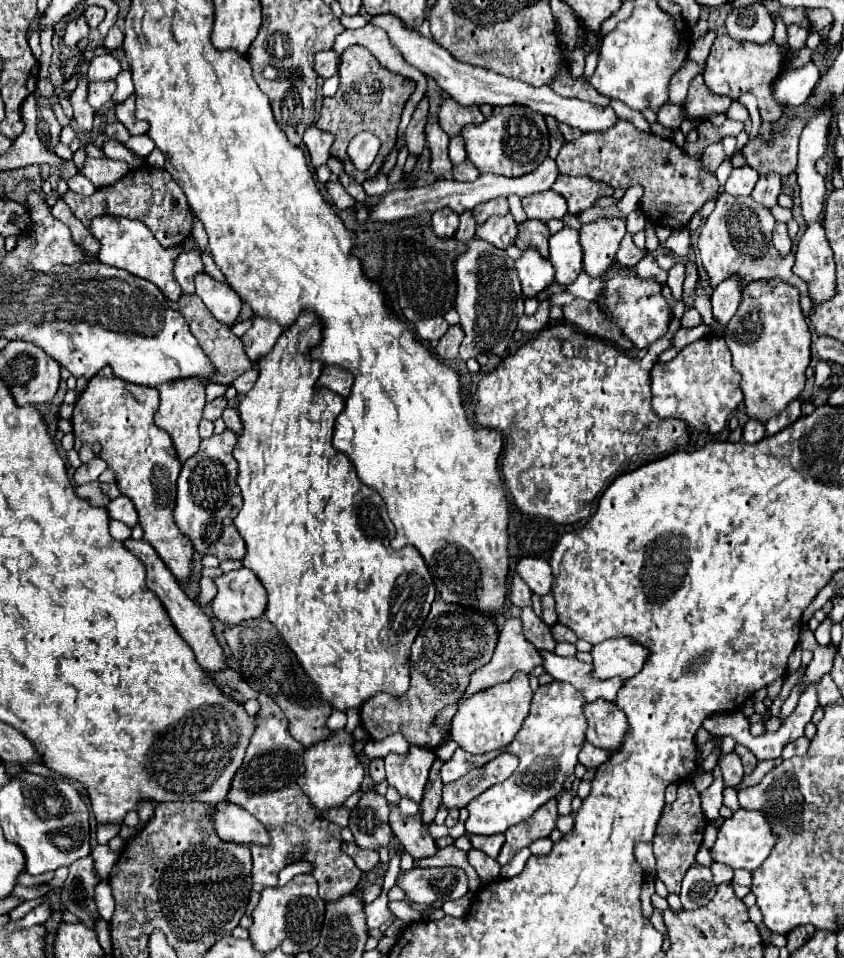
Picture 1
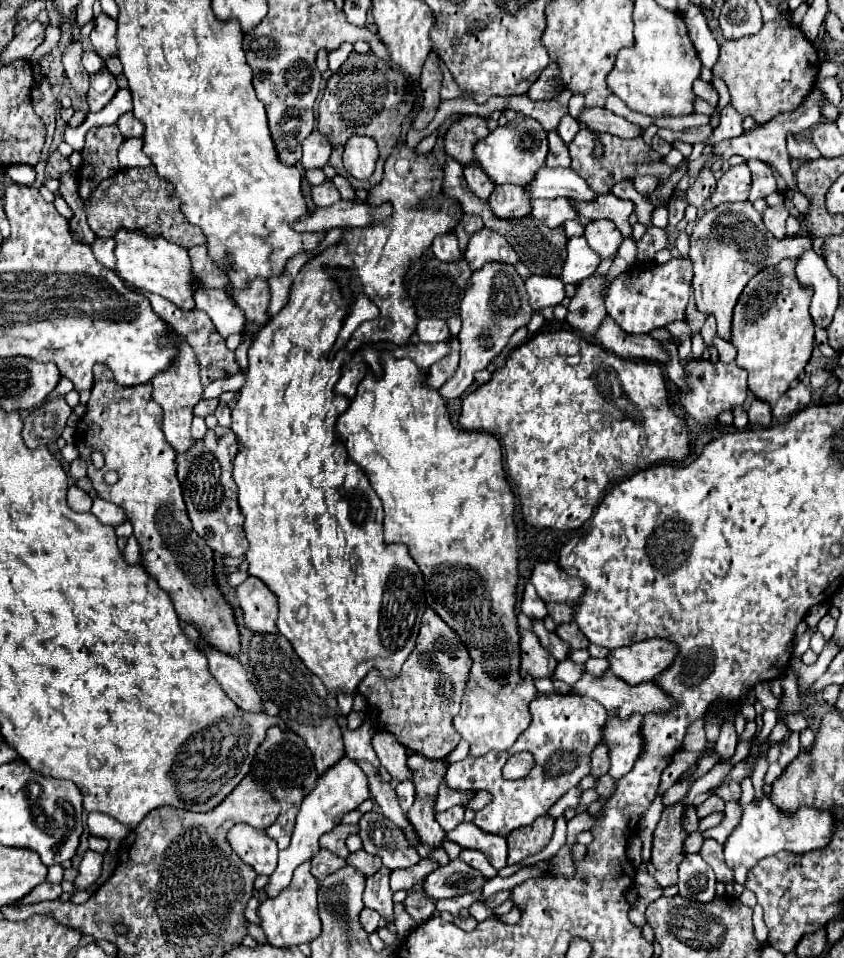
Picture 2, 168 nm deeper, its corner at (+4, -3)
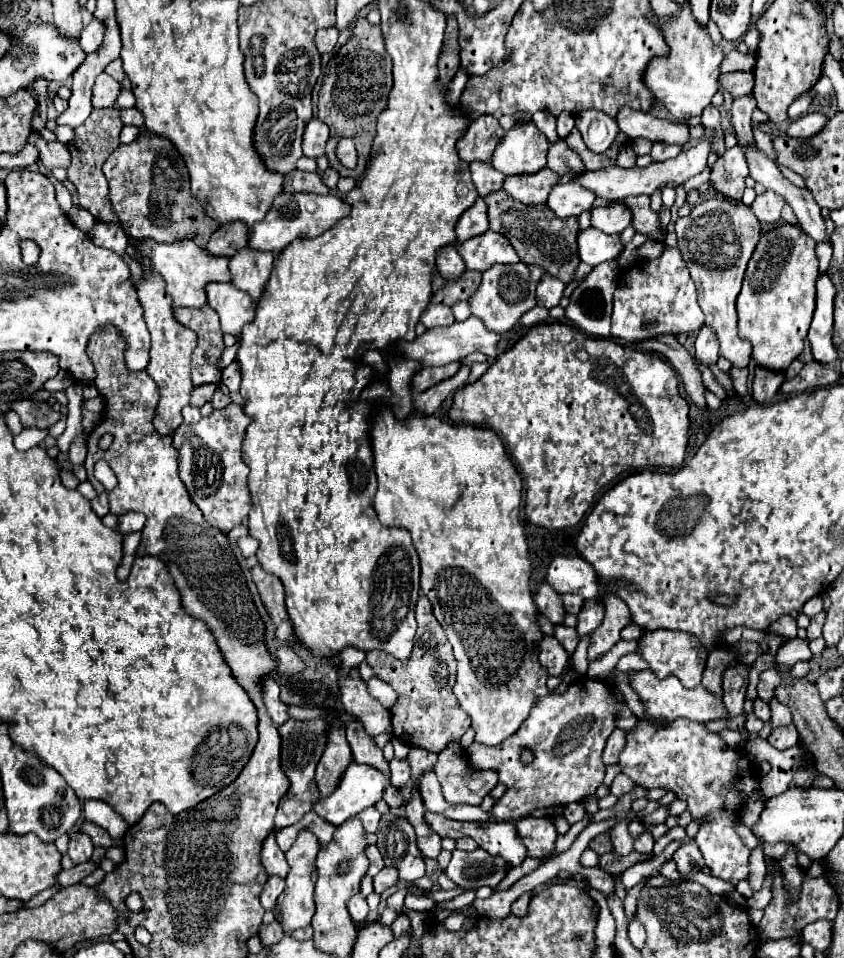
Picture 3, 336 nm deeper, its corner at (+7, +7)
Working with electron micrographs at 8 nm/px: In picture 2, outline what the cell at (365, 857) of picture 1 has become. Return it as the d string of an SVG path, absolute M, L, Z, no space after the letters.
M367 851L351 853L351 855L347 857L347 861L349 861L353 867L361 869L365 875L375 875L375 873L383 867L379 855L371 855L371 853L367 853Z

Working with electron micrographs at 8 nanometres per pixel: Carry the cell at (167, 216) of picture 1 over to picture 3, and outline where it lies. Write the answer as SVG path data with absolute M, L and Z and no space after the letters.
M142 129L142 135L130 143L120 145L104 163L108 181L108 197L118 215L120 225L132 239L154 239L170 243L178 239L192 239L204 247L218 223L204 215L198 201L190 195L190 179L180 153L164 137L156 137Z

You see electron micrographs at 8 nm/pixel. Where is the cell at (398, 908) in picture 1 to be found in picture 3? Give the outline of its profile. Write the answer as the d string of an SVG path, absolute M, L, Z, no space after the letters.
M384 867L384 869L374 877L374 891L376 891L376 893L382 893L384 889L392 887L396 881L398 881L398 873L396 873L396 869L392 869L392 867Z

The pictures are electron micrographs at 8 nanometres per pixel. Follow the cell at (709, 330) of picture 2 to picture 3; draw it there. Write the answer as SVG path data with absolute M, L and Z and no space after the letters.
M704 325L704 329L700 329L700 333L696 335L696 359L702 361L704 365L712 365L718 361L718 341L716 341L716 331L708 329Z

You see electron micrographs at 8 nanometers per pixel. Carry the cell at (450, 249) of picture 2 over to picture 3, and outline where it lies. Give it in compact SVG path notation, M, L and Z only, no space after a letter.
M446 245L444 249L440 249L440 253L436 253L436 265L444 279L456 279L466 269L454 245Z

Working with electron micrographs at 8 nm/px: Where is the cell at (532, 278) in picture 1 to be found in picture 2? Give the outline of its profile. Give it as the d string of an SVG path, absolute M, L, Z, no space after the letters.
M531 275L527 281L527 293L531 299L533 311L545 309L545 307L555 307L565 299L565 285L561 279L551 279L551 277L537 277Z

